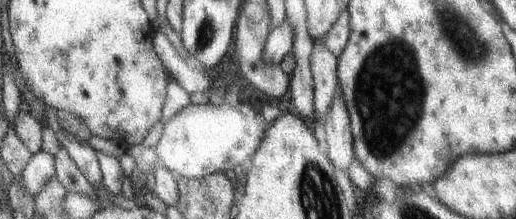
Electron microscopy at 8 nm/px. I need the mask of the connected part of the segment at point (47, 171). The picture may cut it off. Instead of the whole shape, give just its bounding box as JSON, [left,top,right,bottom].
[20,150,57,200]

